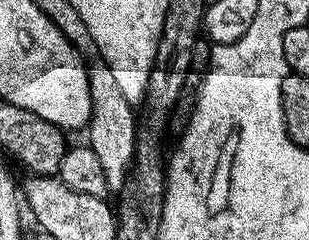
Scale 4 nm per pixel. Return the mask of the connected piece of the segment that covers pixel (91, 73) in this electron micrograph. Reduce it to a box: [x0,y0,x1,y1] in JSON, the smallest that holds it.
[85,60,137,192]

